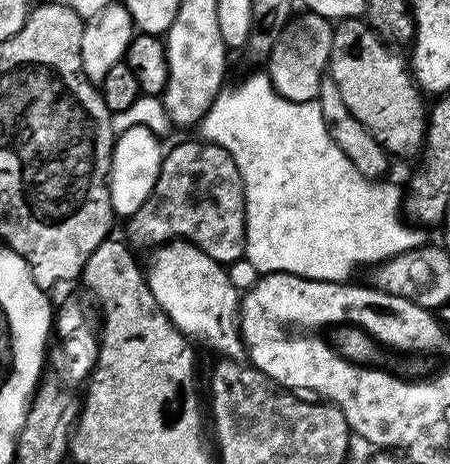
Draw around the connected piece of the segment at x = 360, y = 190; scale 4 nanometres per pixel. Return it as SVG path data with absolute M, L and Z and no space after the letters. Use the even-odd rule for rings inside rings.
M265 71L256 72L246 80L243 88L223 87L212 106L206 112L206 117L202 119L200 125L202 131L201 139L212 144L221 144L222 149L232 157L242 175L242 185L246 191L246 255L245 259L252 262L252 266L258 268L259 273L287 271L288 274L302 275L306 279L349 281L350 276L361 264L375 265L377 262L389 260L392 256L397 256L400 252L419 247L423 243L423 229L418 226L411 227L411 232L402 225L403 217L397 216L394 212L386 212L382 204L374 204L378 200L378 192L373 188L369 179L358 175L356 166L348 162L344 150L336 146L336 142L328 134L328 126L324 126L324 114L320 114L320 106L315 101L292 102L285 100L283 96L272 86L269 75ZM234 103L242 104L242 112Z

